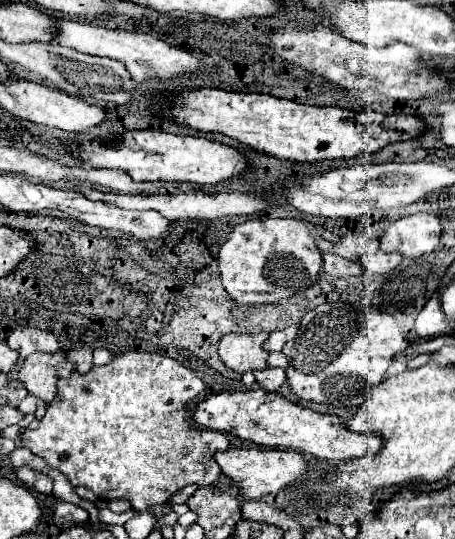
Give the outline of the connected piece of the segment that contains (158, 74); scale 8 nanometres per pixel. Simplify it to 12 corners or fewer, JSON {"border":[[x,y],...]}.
{"border":[[56,19],[54,43],[122,61],[136,83],[200,61],[152,35]]}

